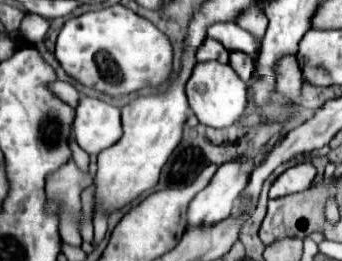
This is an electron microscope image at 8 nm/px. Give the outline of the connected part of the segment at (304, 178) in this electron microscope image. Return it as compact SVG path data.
M298 163L290 169L286 169L270 187L270 199L278 199L290 193L298 193L304 191L312 185L316 177L316 167L312 163Z

